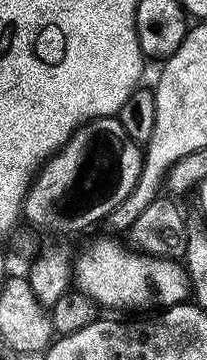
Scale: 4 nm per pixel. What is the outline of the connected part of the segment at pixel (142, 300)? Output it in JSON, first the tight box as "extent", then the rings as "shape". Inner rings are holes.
{"extent":[75,237,190,310],"shape":[[[116,237],[97,238],[89,242],[81,250],[81,255],[75,258],[75,286],[82,294],[86,294],[98,307],[110,306],[113,310],[141,310],[144,306],[153,308],[168,308],[182,305],[190,297],[189,277],[184,265],[172,258],[156,258],[140,249],[128,250]]]}

